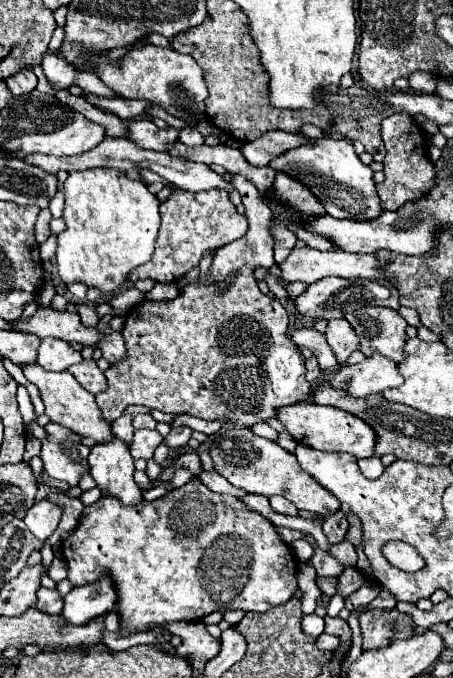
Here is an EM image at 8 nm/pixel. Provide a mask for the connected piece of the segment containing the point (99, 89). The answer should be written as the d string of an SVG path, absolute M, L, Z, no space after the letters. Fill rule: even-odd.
M78 72L78 76L76 76L76 80L70 80L70 86L72 84L78 84L84 92L88 92L88 94L96 94L96 96L106 96L106 98L122 98L122 96L118 96L116 92L110 92L110 88L106 88L106 84L102 84L96 76L94 76L94 72Z

